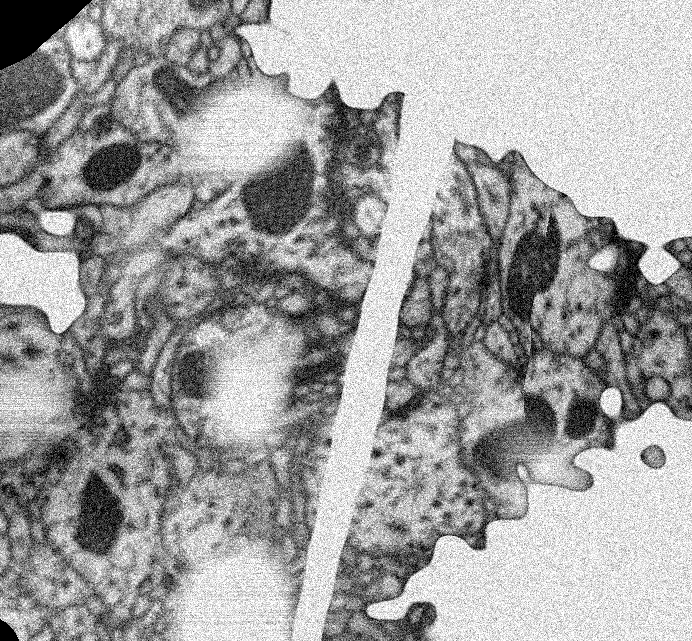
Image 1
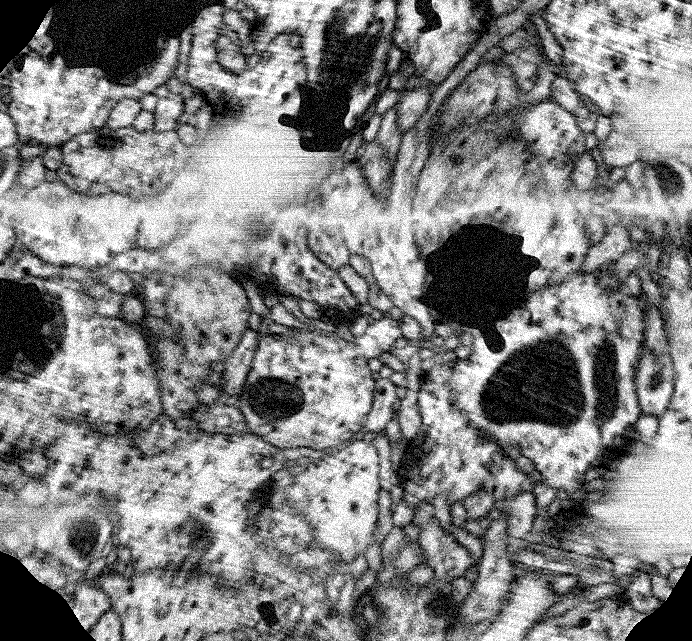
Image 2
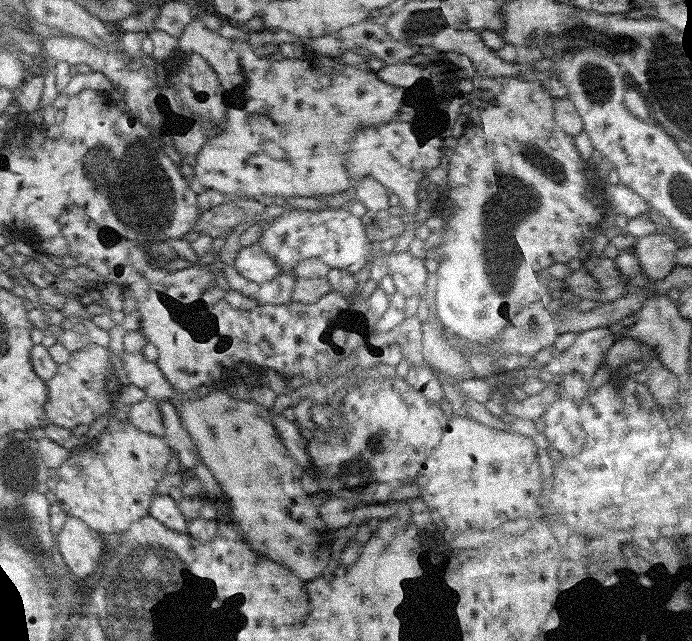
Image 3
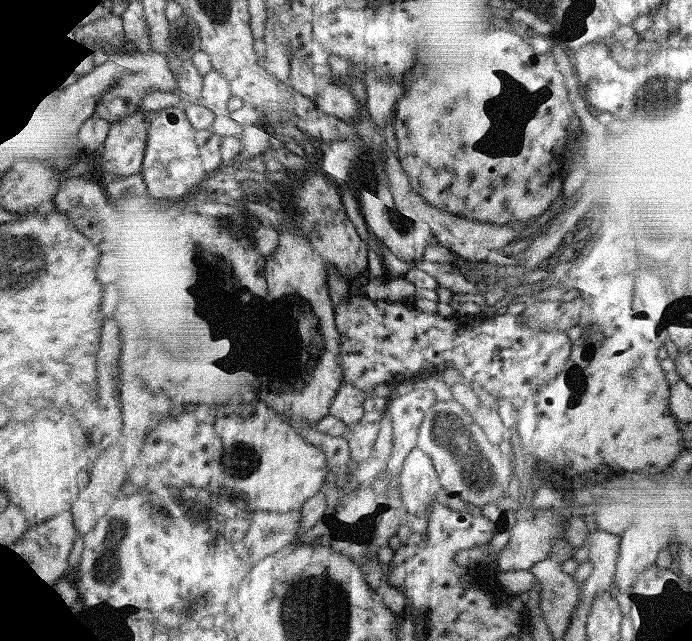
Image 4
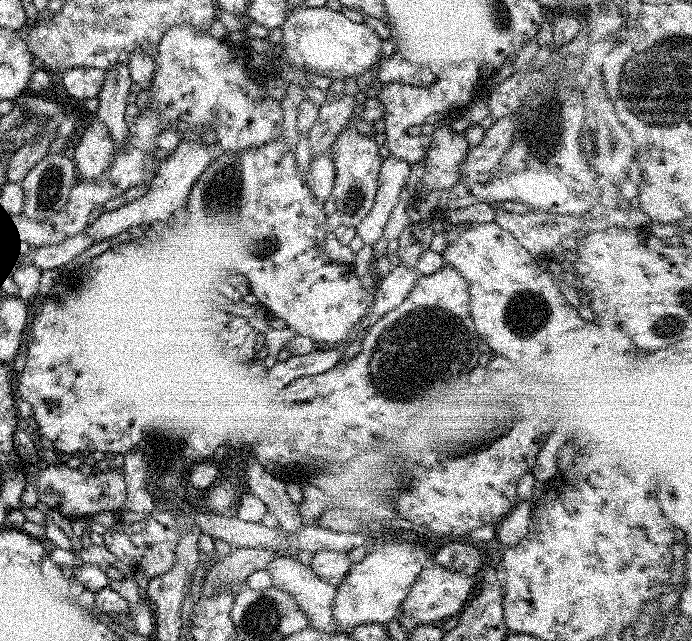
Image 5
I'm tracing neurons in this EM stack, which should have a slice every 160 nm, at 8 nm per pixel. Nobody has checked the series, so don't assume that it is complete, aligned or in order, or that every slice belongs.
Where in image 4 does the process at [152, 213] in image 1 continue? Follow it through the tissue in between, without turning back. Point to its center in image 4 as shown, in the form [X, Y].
[171, 167]

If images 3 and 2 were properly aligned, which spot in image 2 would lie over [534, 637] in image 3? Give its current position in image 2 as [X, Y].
[234, 627]

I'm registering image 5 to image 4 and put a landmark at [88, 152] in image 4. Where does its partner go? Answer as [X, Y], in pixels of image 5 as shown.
[447, 628]

